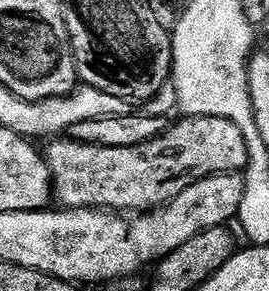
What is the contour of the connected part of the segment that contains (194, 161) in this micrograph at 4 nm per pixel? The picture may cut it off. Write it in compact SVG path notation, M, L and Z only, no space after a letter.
M188 116L168 127L159 135L142 146L135 148L103 148L102 146L85 146L74 142L72 138L62 137L62 142L53 142L47 149L49 170L53 174L53 193L56 201L65 208L104 208L114 212L148 212L158 209L165 203L175 200L179 192L191 188L199 180L212 174L232 174L244 171L249 164L249 149L243 132L215 116Z

